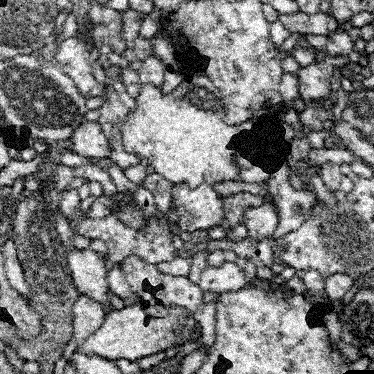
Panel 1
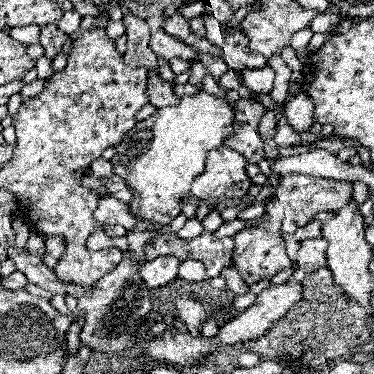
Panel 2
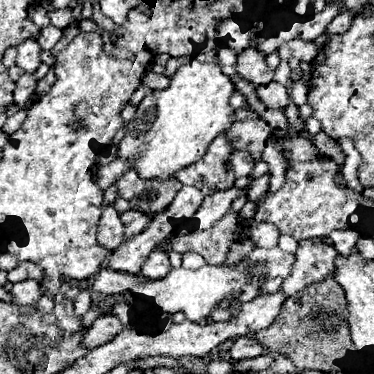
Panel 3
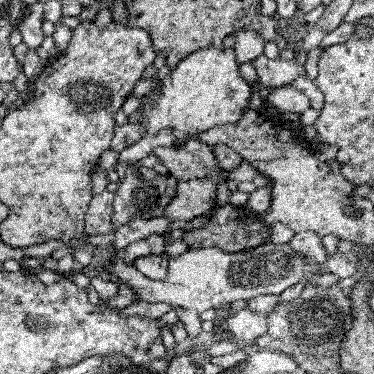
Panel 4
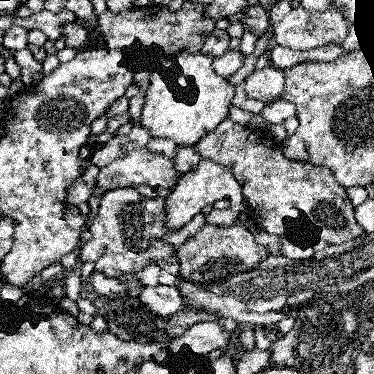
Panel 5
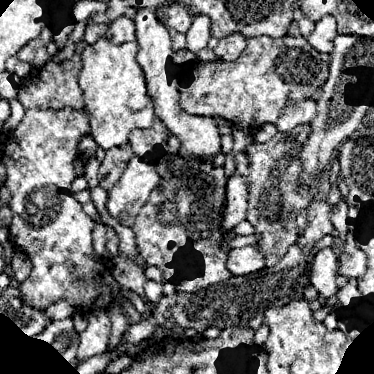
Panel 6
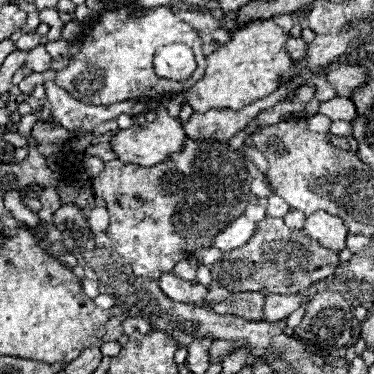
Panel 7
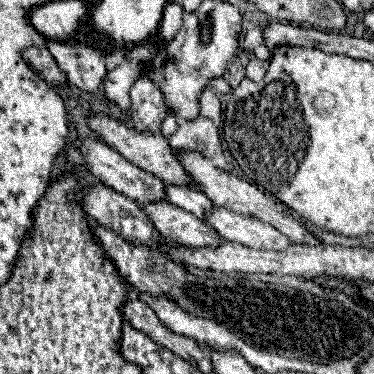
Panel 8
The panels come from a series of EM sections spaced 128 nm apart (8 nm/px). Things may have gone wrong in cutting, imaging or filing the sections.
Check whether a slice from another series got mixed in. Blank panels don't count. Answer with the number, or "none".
8

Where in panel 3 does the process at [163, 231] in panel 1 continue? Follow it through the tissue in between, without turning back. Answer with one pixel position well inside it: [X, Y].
[263, 235]

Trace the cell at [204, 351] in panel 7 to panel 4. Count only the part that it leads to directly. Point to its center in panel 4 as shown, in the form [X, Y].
[222, 348]

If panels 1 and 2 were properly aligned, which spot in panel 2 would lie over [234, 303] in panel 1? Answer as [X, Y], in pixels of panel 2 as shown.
[322, 114]

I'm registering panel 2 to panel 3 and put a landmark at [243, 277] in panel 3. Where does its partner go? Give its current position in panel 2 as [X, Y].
[244, 289]

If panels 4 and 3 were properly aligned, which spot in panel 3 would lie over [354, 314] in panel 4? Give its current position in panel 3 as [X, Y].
[359, 311]

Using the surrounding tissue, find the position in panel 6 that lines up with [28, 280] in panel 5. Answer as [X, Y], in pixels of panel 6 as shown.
[134, 350]

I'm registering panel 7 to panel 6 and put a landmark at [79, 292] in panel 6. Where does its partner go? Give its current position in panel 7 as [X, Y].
[51, 165]

